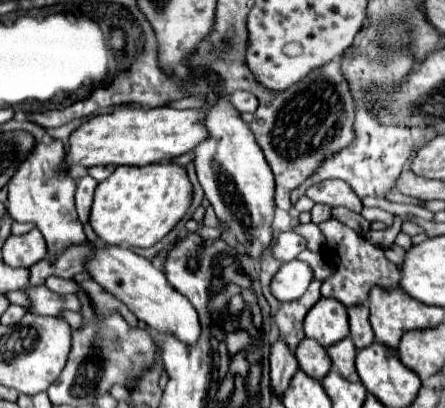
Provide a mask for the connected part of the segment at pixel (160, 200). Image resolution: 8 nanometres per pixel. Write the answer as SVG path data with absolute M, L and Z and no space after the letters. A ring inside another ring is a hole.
M163 162L163 164L149 164L145 168L115 168L115 172L97 186L95 202L91 208L89 224L95 234L111 246L127 244L129 248L149 248L157 244L167 232L183 218L183 214L191 206L191 182L183 166Z

